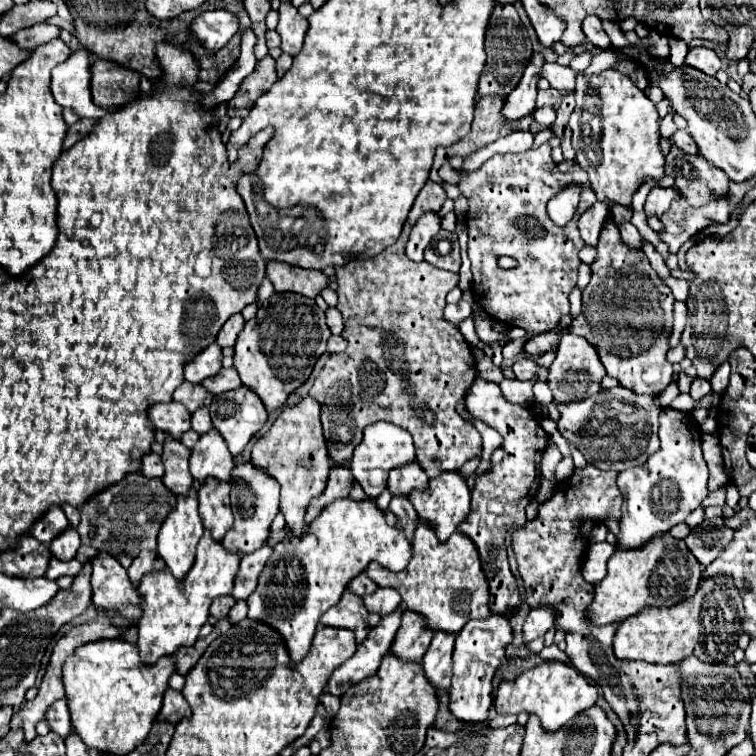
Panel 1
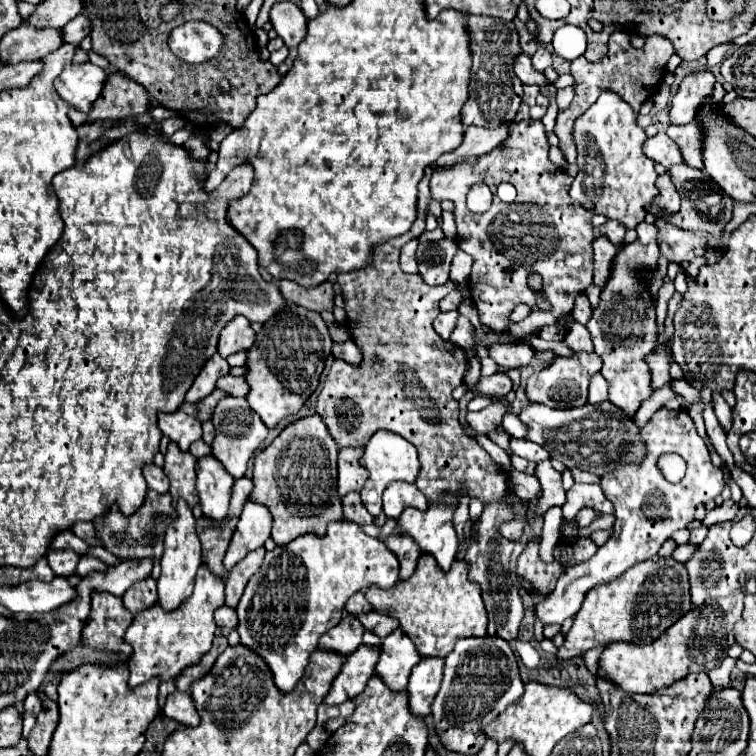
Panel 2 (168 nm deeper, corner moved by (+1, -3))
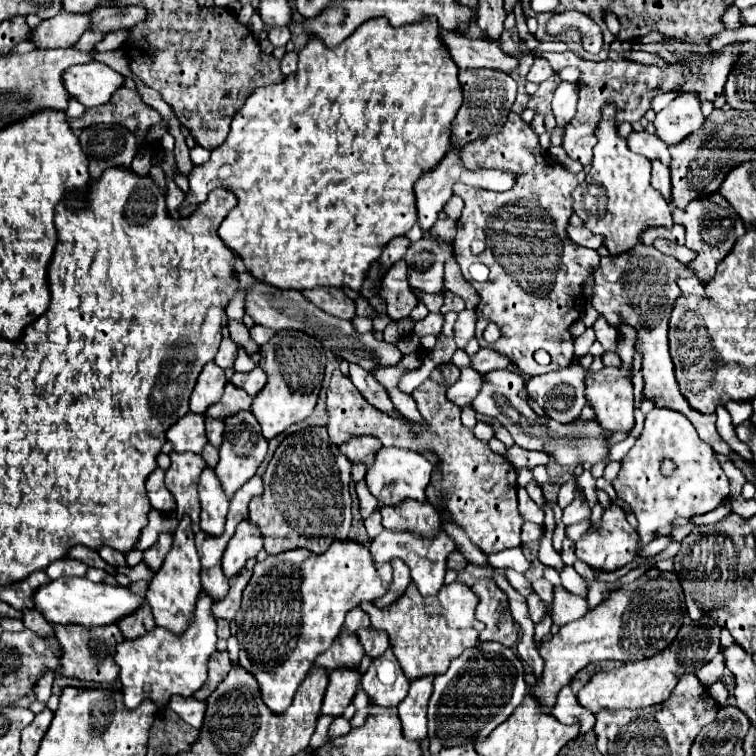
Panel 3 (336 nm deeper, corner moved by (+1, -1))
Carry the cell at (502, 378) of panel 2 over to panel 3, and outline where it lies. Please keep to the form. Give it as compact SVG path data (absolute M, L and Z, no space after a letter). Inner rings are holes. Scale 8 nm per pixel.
M460 367L460 379L448 389L448 397L458 407L464 407L476 397L480 387L482 387L482 375L476 373L472 367Z

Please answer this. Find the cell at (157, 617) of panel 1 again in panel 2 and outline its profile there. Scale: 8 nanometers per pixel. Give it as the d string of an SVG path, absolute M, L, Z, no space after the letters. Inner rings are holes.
M200 565L194 581L192 595L176 609L166 611L160 603L136 613L132 625L128 627L124 639L134 647L132 655L128 657L128 671L130 671L130 687L146 683L150 677L158 675L162 681L176 679L180 671L192 663L198 663L200 657L210 649L216 623L214 611L224 605L224 579L212 577L208 565Z

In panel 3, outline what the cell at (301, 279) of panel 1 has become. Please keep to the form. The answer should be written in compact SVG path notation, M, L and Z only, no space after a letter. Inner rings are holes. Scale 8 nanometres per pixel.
M316 287L310 291L304 291L304 297L312 303L316 303L316 307L320 307L322 311L326 311L328 315L340 317L340 319L348 319L352 321L356 317L356 305L352 299L348 299L344 295L342 289L336 287Z

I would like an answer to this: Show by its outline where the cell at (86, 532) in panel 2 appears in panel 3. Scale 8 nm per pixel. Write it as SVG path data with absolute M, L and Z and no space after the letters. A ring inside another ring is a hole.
M102 547L102 551L98 551L98 553L100 553L100 557L102 557L108 565L112 565L112 567L126 567L126 565L128 565L126 559L124 559L124 555L116 553L116 551L110 549L110 547Z

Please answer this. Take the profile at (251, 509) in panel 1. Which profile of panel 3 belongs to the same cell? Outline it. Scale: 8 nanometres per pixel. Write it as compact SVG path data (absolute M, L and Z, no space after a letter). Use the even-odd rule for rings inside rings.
M242 521L236 527L234 537L228 541L228 547L222 555L222 571L230 579L238 575L238 571L244 567L244 563L250 557L256 557L262 549L262 537L258 533L258 527L254 527L250 521Z

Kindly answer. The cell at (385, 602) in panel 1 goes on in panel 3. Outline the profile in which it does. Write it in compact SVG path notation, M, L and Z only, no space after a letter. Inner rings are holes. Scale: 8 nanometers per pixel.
M364 629L364 631L358 631L358 639L360 639L360 645L364 647L364 653L372 659L384 655L384 651L388 649L388 635L384 631L376 631L376 629Z

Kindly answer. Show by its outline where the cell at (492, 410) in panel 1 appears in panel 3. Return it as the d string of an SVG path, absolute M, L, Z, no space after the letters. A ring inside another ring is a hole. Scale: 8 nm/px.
M480 579L472 591L480 599L476 619L486 625L480 633L480 641L496 641L504 647L512 647L518 641L518 633L508 609L508 597L496 587L494 579Z

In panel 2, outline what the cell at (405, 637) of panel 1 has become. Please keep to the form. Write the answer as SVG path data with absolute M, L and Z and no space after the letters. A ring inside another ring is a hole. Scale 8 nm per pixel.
M396 629L382 639L382 655L376 665L376 675L380 675L392 691L402 691L408 685L412 667L420 659L412 639L402 629Z

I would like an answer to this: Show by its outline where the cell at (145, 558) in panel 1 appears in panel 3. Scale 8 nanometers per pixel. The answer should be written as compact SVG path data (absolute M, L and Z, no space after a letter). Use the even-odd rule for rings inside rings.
M148 605L138 609L134 615L124 617L118 625L120 625L120 633L124 635L124 639L138 639L140 635L146 635L148 631L152 631L156 627Z

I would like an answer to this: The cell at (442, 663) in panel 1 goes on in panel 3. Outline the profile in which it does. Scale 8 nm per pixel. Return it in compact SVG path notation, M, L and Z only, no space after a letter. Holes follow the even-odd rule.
M432 677L416 679L410 683L408 695L398 705L402 733L410 741L426 739L426 707L430 695L432 695Z

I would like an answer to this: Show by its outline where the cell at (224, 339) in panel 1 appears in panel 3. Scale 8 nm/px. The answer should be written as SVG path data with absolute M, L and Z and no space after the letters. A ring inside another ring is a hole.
M226 337L226 339L222 339L220 351L218 351L218 355L216 355L214 361L216 361L216 365L222 367L222 369L230 369L230 367L234 367L236 355L238 355L236 343L234 343L230 337Z

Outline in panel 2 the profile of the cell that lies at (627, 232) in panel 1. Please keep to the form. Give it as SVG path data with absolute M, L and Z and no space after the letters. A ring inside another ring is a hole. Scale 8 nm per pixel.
M608 221L606 225L596 227L596 229L594 229L594 235L600 235L600 233L606 233L606 237L608 237L614 245L616 245L616 243L618 243L618 247L624 245L626 229L624 229L624 225L620 225L618 221Z

